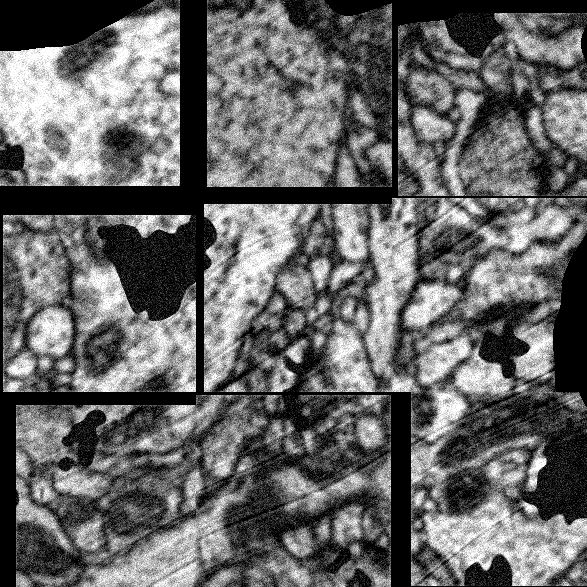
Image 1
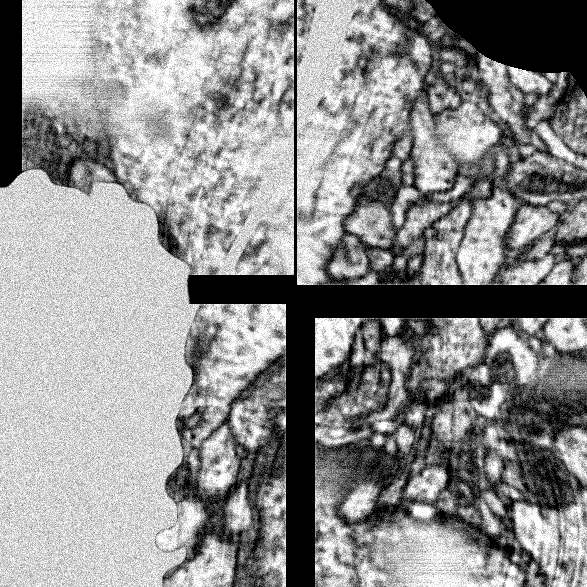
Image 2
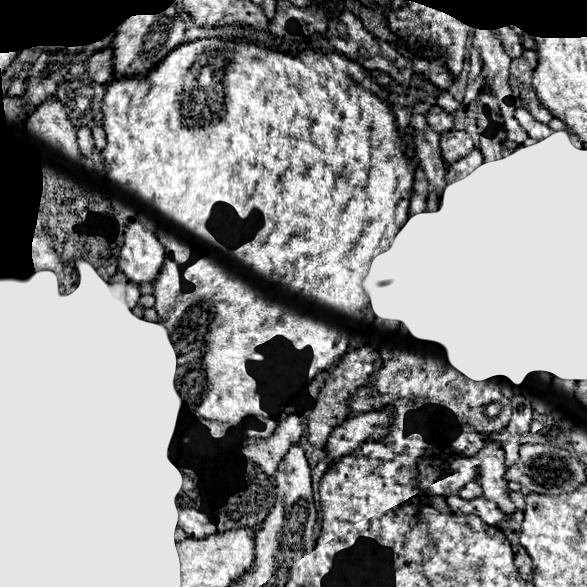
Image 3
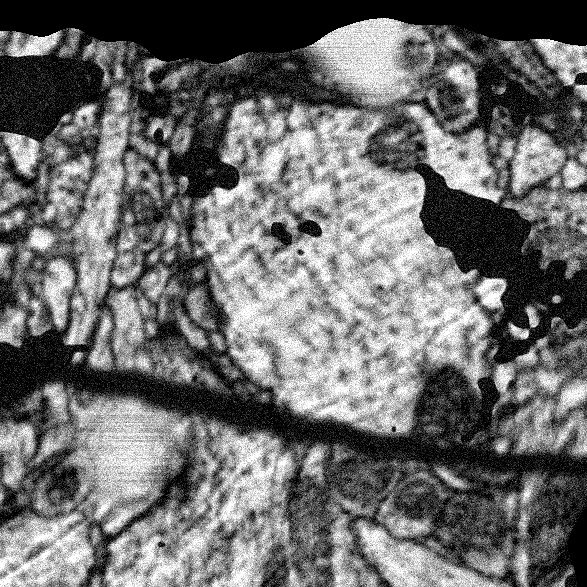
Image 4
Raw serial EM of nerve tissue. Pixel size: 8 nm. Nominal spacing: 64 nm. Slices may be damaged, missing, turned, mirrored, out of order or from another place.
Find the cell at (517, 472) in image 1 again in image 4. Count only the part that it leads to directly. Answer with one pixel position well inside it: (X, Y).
(18, 442)

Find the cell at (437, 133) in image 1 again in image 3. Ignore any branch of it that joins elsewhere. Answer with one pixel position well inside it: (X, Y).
(537, 130)

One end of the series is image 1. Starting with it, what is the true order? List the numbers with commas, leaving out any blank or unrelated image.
1, 2, 3, 4

